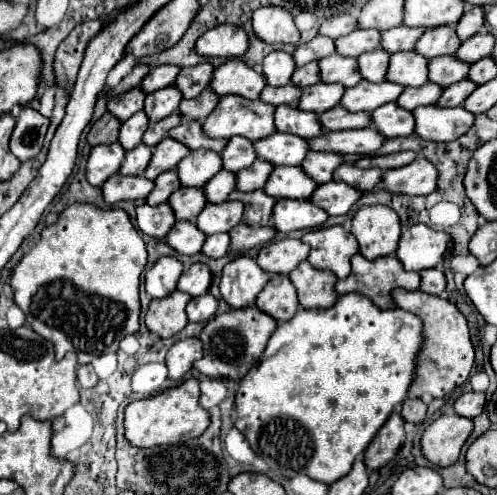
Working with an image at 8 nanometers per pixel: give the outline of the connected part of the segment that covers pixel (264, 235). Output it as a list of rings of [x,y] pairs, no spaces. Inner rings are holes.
[[[239,223],[239,225],[235,225],[235,229],[229,231],[229,235],[231,235],[231,249],[241,253],[241,251],[249,251],[257,245],[269,243],[277,235],[277,231],[275,231],[275,227],[255,229],[255,227],[249,227],[247,223]]]

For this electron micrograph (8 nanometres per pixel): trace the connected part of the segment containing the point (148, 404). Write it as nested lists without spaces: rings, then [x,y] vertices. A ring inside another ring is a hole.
[[[195,377],[155,397],[133,401],[125,409],[125,437],[135,447],[175,445],[199,437],[209,425],[209,413],[199,407],[199,381]]]

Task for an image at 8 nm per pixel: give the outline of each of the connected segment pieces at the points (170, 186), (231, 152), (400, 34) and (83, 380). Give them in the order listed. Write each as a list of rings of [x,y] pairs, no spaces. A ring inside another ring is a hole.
[[[175,169],[167,171],[167,173],[161,173],[157,179],[155,179],[155,189],[151,191],[151,195],[147,197],[147,203],[149,205],[159,205],[163,201],[167,201],[171,197],[171,193],[175,189],[179,189],[179,177],[175,173]]]
[[[231,137],[221,157],[223,157],[223,167],[227,171],[239,173],[241,169],[247,169],[253,165],[253,161],[257,159],[257,153],[255,153],[253,141],[247,141],[245,137]]]
[[[399,25],[395,29],[383,31],[383,39],[381,39],[381,47],[387,49],[389,53],[397,53],[397,51],[411,51],[415,47],[415,41],[419,41],[419,37],[425,33],[425,29],[411,29],[407,25]]]
[[[81,365],[79,369],[77,369],[77,383],[79,383],[79,387],[95,387],[97,385],[97,373],[93,371],[93,365]]]

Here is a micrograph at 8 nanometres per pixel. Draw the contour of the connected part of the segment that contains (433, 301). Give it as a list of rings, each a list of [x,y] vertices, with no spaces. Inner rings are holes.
[[[395,289],[391,293],[397,307],[415,313],[423,321],[423,351],[419,351],[415,363],[415,381],[411,381],[411,389],[407,391],[411,397],[421,397],[429,393],[433,397],[445,397],[459,385],[463,385],[473,367],[473,343],[469,337],[467,319],[457,309],[455,303],[427,295],[423,291],[405,291]]]

